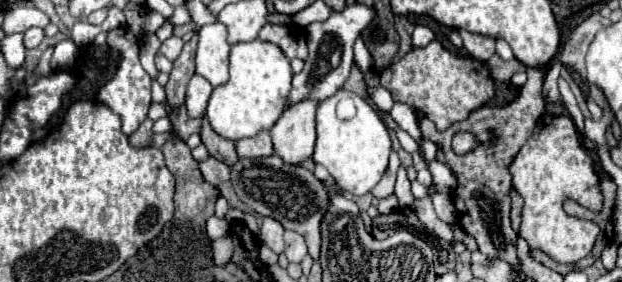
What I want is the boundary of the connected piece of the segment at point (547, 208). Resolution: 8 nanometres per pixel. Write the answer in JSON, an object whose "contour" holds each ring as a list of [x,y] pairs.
{"contour":[[[548,114],[542,115],[536,127],[529,136],[529,140],[523,144],[523,148],[517,152],[517,156],[513,158],[513,164],[509,164],[509,174],[513,178],[513,188],[523,196],[525,204],[523,204],[523,220],[519,226],[519,236],[523,236],[527,240],[527,244],[533,250],[541,250],[547,256],[551,256],[555,262],[571,262],[569,260],[569,250],[553,250],[553,234],[555,234],[555,204],[561,204],[571,198],[577,204],[589,208],[589,210],[601,210],[603,206],[603,196],[599,192],[599,176],[593,170],[591,158],[587,156],[583,144],[581,144],[581,136],[573,124],[573,120],[569,116],[552,116]]]}

